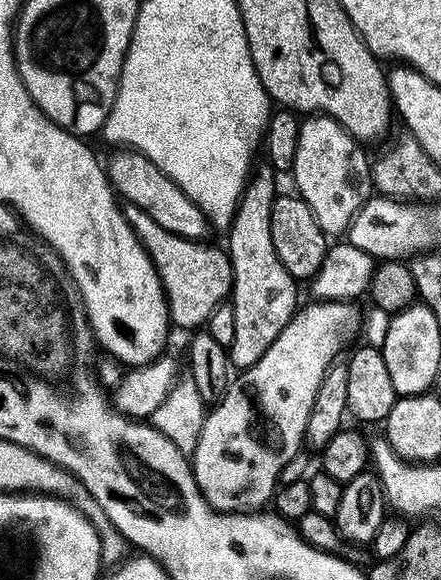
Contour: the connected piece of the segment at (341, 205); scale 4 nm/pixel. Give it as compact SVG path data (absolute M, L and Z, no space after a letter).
M308 115L300 121L296 158L290 173L296 176L295 192L312 208L326 234L343 234L359 209L373 196L372 166L363 148L333 117Z

